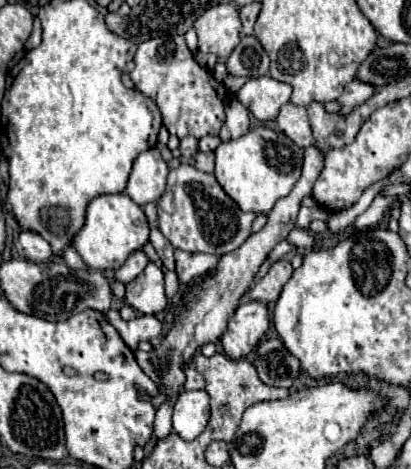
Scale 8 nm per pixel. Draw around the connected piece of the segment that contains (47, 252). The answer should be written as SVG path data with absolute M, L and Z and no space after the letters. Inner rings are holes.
M22 231L18 237L18 243L16 243L16 249L18 249L20 257L34 261L34 263L44 263L52 255L50 243L44 241L42 237L38 237L38 233L34 233L34 231Z

